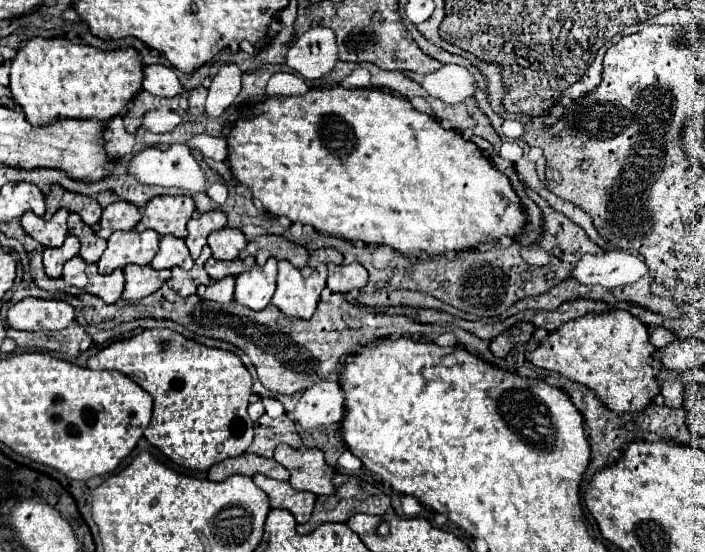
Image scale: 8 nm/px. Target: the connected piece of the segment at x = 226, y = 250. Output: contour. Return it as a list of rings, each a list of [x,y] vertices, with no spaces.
[[[223,227],[223,229],[213,231],[209,235],[207,243],[209,243],[215,259],[235,259],[239,255],[239,251],[247,245],[247,239],[241,229]]]

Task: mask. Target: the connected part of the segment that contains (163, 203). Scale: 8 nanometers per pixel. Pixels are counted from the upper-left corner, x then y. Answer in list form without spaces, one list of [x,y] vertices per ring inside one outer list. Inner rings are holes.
[[[157,195],[145,205],[143,219],[135,225],[137,231],[153,229],[159,235],[187,237],[187,221],[195,213],[195,203],[187,195]]]

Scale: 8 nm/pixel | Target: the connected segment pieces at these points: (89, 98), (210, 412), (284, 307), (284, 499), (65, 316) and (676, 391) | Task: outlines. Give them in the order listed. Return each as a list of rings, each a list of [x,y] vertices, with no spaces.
[[[33,37],[23,41],[11,61],[9,89],[23,107],[31,125],[45,125],[57,117],[107,121],[125,113],[125,105],[141,89],[143,61],[133,47],[103,51],[91,45],[75,45],[69,39]]]
[[[147,329],[135,337],[107,345],[103,351],[89,357],[87,367],[97,371],[121,371],[153,397],[153,417],[145,429],[145,437],[177,465],[195,471],[207,471],[211,465],[221,463],[227,457],[241,455],[253,441],[253,421],[247,415],[253,383],[241,359],[231,351],[205,347],[171,329]]]
[[[279,261],[277,291],[271,303],[289,317],[309,319],[317,307],[321,291],[325,289],[325,281],[327,281],[325,263],[319,263],[309,277],[303,277],[301,271],[293,267],[289,261]]]
[[[255,475],[253,481],[259,489],[263,489],[267,493],[271,507],[291,511],[295,515],[297,523],[305,523],[311,517],[313,505],[315,505],[315,495],[313,493],[295,491],[287,481],[269,479],[265,475]]]
[[[27,297],[11,305],[7,323],[21,331],[59,331],[75,319],[75,309],[61,299]]]
[[[679,379],[665,381],[661,385],[661,401],[663,401],[663,405],[667,405],[667,407],[681,407],[681,403],[683,403],[683,389],[685,389],[685,385]]]

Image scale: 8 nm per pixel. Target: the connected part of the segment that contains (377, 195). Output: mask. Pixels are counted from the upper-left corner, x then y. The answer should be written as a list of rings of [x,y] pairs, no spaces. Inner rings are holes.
[[[335,85],[329,89],[313,87],[305,95],[275,95],[267,97],[265,101],[257,103],[259,113],[249,113],[247,117],[239,119],[233,123],[227,135],[227,163],[233,173],[233,177],[249,187],[253,199],[261,201],[271,215],[285,215],[293,223],[303,223],[303,225],[313,225],[319,233],[325,235],[343,235],[347,241],[363,241],[363,243],[379,243],[379,245],[389,245],[397,251],[401,251],[407,257],[417,257],[417,253],[427,251],[429,255],[445,255],[449,251],[461,251],[461,249],[471,249],[477,247],[485,237],[499,239],[503,235],[515,237],[521,233],[521,227],[525,225],[523,209],[519,205],[519,197],[511,189],[509,179],[493,167],[493,163],[483,155],[483,151],[473,143],[463,139],[455,131],[443,129],[431,115],[417,111],[409,99],[385,93],[381,89],[347,89],[343,85]]]

